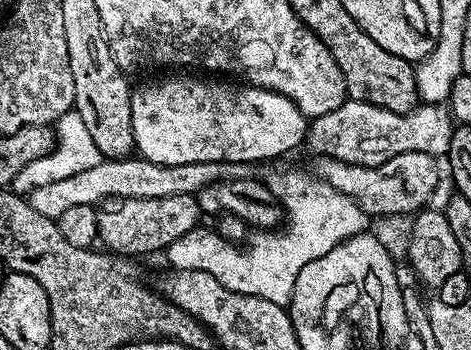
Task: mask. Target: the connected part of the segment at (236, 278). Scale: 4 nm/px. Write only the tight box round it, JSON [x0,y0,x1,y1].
[164,172,372,308]

